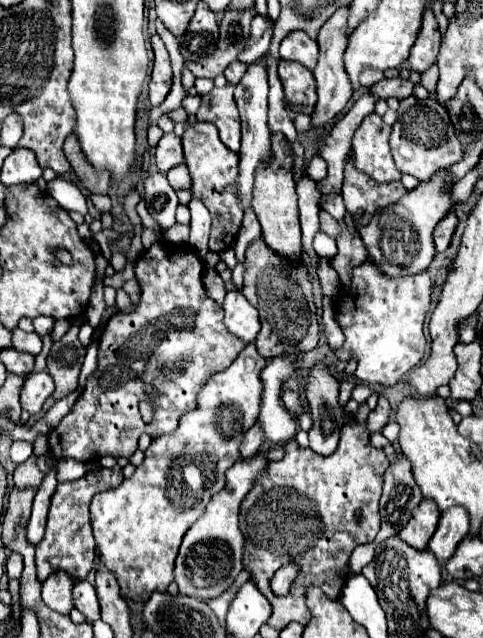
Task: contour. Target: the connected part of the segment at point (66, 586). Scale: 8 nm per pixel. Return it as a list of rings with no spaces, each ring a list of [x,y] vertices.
[[[65,571],[51,573],[51,577],[47,577],[47,581],[43,583],[43,601],[47,603],[47,607],[57,613],[69,615],[69,611],[73,609],[73,585],[73,579]]]

